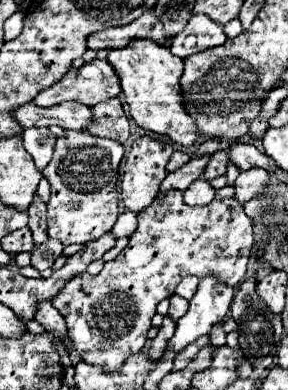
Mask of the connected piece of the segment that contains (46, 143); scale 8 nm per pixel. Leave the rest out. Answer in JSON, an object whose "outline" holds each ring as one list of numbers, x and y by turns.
{"outline":[[25,129,23,133,23,145,31,153,35,165,43,171,43,167,49,163,55,147,55,135,51,135,49,129]]}

